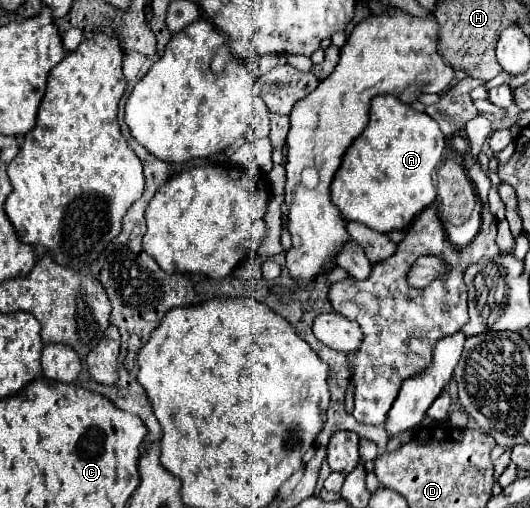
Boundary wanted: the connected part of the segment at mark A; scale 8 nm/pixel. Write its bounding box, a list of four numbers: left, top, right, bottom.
[331,95,445,233]

